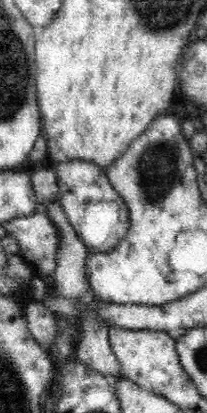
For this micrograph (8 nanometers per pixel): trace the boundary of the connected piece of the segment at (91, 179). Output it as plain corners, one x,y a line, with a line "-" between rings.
66,161
59,162
51,165
56,170
58,175
58,187
60,187
60,202
64,213
68,217
71,226
76,233
80,232
80,222
86,214
86,206
88,204
96,204
96,202
104,202
104,200
110,200
110,202
116,202
118,208
120,208
120,220
118,224
114,226
114,236
100,248
94,248
89,250
90,253
98,254
98,252
110,252
122,238
125,238
130,228
129,211
124,203
124,199
118,195
118,192
112,187
110,180
106,177
105,172
96,164
90,161

